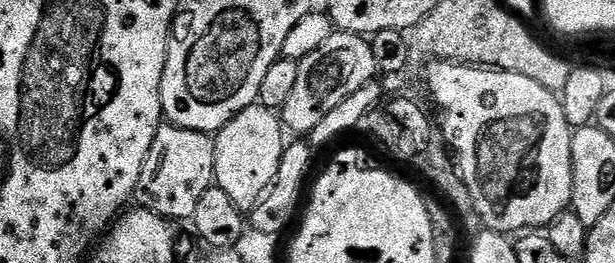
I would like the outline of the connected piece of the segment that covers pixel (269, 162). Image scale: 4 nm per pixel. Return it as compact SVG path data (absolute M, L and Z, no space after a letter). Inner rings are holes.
M254 103L251 108L245 108L236 118L232 118L214 136L214 153L216 154L216 170L214 171L214 183L244 214L249 213L258 201L266 195L269 187L273 184L278 167L282 161L284 151L284 125L279 113L272 108L263 108L261 104Z

